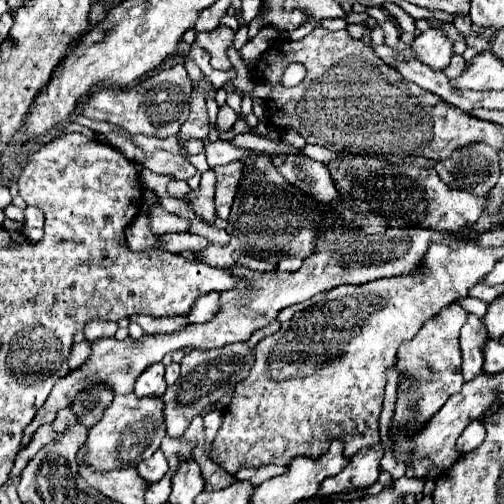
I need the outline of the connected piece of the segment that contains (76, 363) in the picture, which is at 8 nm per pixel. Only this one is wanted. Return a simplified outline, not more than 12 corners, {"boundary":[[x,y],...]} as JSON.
{"boundary":[[81,342],[73,346],[69,358],[71,370],[77,370],[91,356],[91,344]]}

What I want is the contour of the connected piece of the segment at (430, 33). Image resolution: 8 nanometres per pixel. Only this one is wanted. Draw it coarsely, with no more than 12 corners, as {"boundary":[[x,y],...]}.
{"boundary":[[439,26],[413,40],[417,60],[443,70],[455,54]]}

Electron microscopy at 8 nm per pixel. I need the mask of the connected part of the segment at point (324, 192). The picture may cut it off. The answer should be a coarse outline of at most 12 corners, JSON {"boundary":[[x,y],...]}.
{"boundary":[[277,154],[293,186],[329,204],[339,196],[327,168],[301,154]]}

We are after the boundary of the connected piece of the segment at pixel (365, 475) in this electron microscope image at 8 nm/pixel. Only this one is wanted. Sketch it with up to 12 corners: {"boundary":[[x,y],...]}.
{"boundary":[[381,444],[363,448],[337,476],[323,480],[319,496],[373,486]]}

